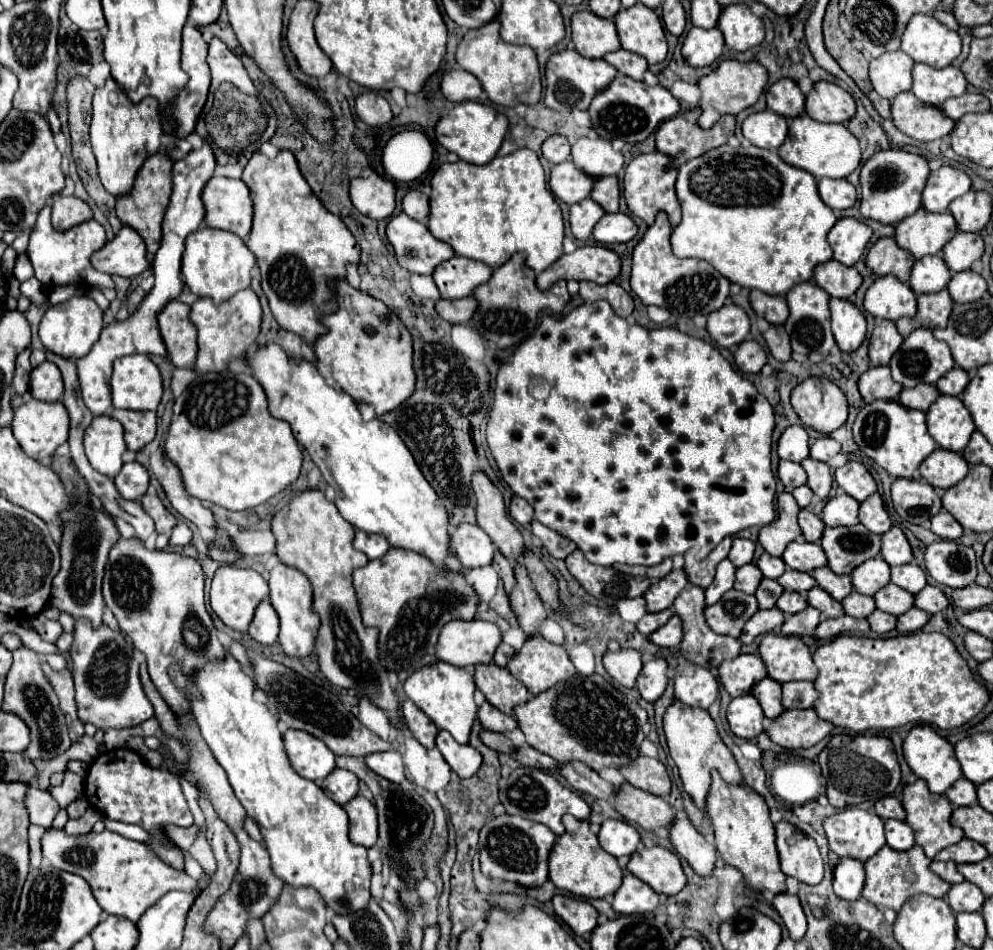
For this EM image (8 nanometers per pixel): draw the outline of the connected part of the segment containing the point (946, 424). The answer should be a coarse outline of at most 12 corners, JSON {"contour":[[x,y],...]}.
{"contour":[[939,396],[927,428],[939,448],[961,452],[975,430],[955,396]]}

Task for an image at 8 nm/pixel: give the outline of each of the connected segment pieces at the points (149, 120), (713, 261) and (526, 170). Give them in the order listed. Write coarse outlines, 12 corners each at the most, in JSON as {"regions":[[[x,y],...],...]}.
{"regions":[[[115,80],[95,90],[89,138],[103,188],[131,192],[159,152],[153,98],[131,104]],[[753,144],[679,168],[679,258],[785,296],[831,260],[817,180]],[[533,150],[441,164],[429,232],[543,272],[563,216]]]}

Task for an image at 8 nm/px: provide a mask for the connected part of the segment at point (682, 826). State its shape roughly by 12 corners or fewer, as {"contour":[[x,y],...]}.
{"contour":[[675,816],[669,840],[691,868],[709,876],[717,856],[687,816]]}

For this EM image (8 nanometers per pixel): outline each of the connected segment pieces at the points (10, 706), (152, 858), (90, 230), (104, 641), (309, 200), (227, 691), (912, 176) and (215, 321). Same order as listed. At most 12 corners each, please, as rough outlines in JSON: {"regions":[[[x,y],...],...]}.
{"regions":[[[13,652],[3,712],[25,720],[29,760],[51,760],[71,740],[39,654]],[[49,826],[43,858],[83,876],[107,914],[137,922],[195,880],[111,830]],[[39,212],[27,254],[41,284],[113,288],[89,258],[107,242],[105,228],[51,226]],[[75,620],[81,722],[153,716],[125,634]],[[255,152],[247,248],[281,328],[315,342],[359,246],[299,172]],[[227,654],[195,722],[259,826],[275,876],[335,914],[371,900],[347,812],[287,762],[277,720]],[[875,152],[861,166],[867,220],[897,224],[921,208],[923,156]],[[251,288],[223,304],[197,298],[195,372],[221,372],[261,330]]]}

